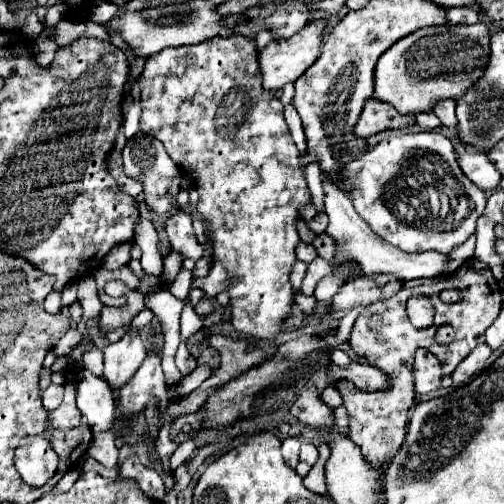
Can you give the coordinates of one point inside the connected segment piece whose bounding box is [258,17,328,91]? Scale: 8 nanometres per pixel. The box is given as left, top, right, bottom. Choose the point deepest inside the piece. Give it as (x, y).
(282, 62)

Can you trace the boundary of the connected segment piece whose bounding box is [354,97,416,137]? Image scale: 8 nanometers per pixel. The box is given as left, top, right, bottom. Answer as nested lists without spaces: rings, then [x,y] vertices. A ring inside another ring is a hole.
[[[370,97],[364,103],[364,109],[358,117],[358,123],[354,125],[354,135],[356,137],[370,137],[370,135],[384,131],[384,129],[400,129],[400,127],[412,125],[414,119],[416,117],[412,113],[402,115],[392,105]]]

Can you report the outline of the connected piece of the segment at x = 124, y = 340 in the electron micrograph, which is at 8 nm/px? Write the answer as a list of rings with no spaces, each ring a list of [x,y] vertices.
[[[128,327],[126,333],[104,349],[104,377],[114,387],[122,387],[140,367],[146,355],[146,347],[142,343],[140,331],[136,327]]]

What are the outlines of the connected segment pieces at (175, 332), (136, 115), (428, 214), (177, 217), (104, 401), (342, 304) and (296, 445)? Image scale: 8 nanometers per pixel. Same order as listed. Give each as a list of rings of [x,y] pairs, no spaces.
[[[156,291],[152,295],[144,297],[144,303],[148,309],[156,313],[156,317],[162,323],[164,333],[164,349],[162,349],[162,369],[168,385],[174,385],[182,379],[182,373],[174,365],[174,353],[180,345],[180,313],[182,313],[182,301],[178,301],[170,291]]]
[[[132,103],[130,111],[126,113],[124,117],[124,127],[126,127],[126,137],[130,139],[138,129],[140,129],[140,117],[141,117],[142,108],[136,103]]]
[[[400,131],[396,135],[384,137],[380,143],[368,151],[356,155],[354,161],[340,169],[340,187],[350,193],[356,213],[370,225],[370,229],[392,247],[406,253],[440,251],[450,253],[460,247],[476,229],[476,219],[484,211],[486,195],[476,187],[460,169],[456,161],[456,151],[450,139],[440,131]]]
[[[176,211],[166,219],[166,233],[172,251],[180,253],[182,259],[194,259],[198,261],[204,253],[204,247],[194,235],[192,229],[192,217],[186,211]]]
[[[86,369],[78,373],[76,405],[82,411],[82,415],[88,419],[92,433],[112,429],[120,421],[118,403],[112,395],[112,389],[104,379],[92,375]]]
[[[380,275],[376,279],[358,279],[354,283],[346,283],[340,287],[340,291],[332,299],[332,309],[338,311],[336,319],[342,319],[344,311],[354,305],[372,305],[380,299],[390,299],[398,289],[402,281],[394,275]]]
[[[298,435],[286,437],[286,439],[282,441],[282,455],[284,455],[284,461],[286,461],[290,467],[296,467],[296,465],[298,465],[300,445],[302,445],[302,439],[300,439]]]

